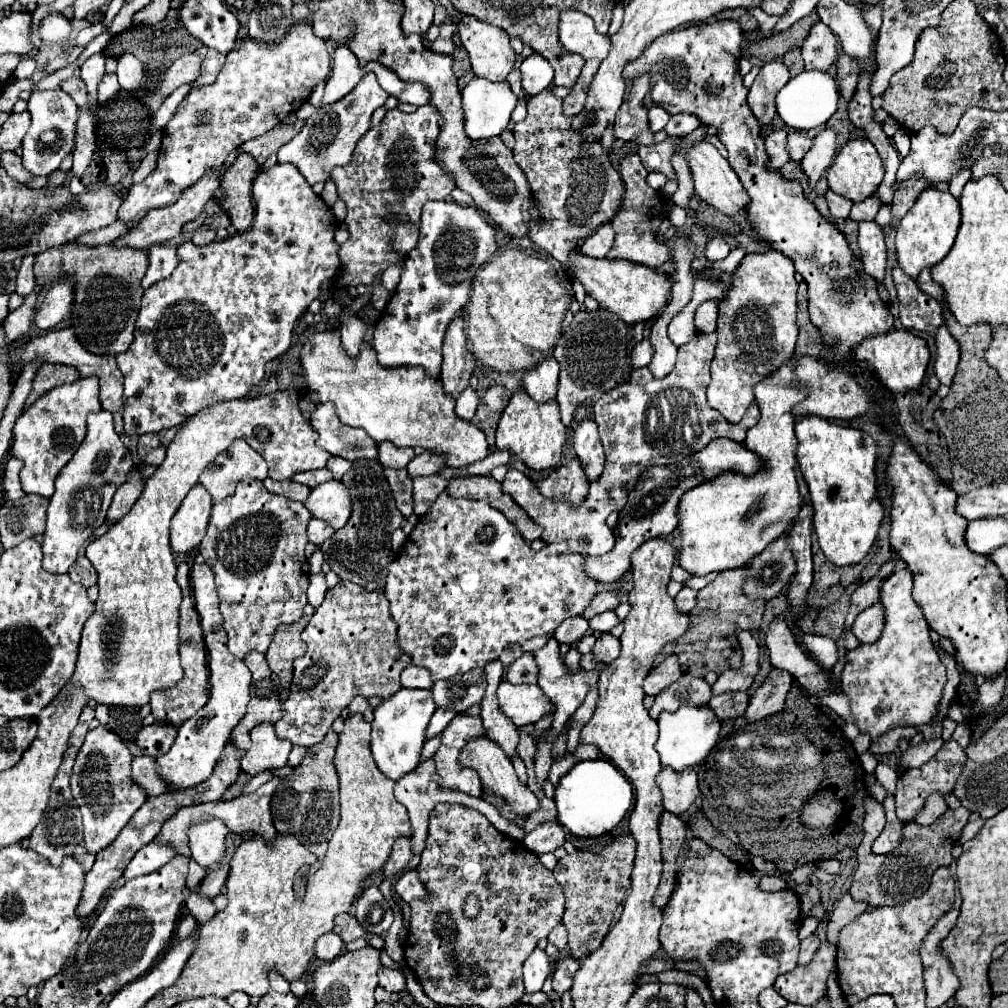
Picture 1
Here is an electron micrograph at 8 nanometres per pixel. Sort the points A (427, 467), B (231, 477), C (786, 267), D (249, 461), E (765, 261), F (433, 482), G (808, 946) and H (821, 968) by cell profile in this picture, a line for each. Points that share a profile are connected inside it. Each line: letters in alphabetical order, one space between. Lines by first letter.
A
B D
C E
F
G
H

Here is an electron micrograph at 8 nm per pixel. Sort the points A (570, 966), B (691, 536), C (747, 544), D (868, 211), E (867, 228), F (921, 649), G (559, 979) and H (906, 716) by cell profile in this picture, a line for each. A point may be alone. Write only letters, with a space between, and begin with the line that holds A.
A G
B C
D
E
F H

